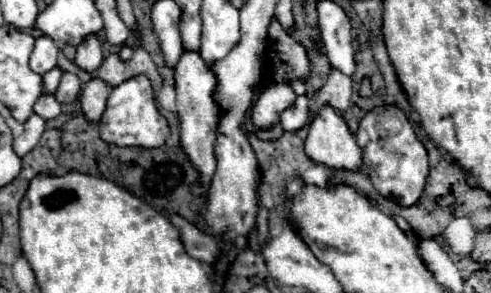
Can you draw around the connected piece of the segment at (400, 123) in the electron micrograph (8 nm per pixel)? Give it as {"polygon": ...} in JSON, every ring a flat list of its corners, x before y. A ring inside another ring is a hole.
{"polygon":[[395,105,375,107,361,119,355,137,365,157,371,157,369,161,373,165,373,171,369,177,375,189,385,197,395,199,403,207,413,205,425,187,425,179,429,175,429,163,427,163,427,151,423,143,417,139,407,115],[383,145,391,149,381,149]]}

